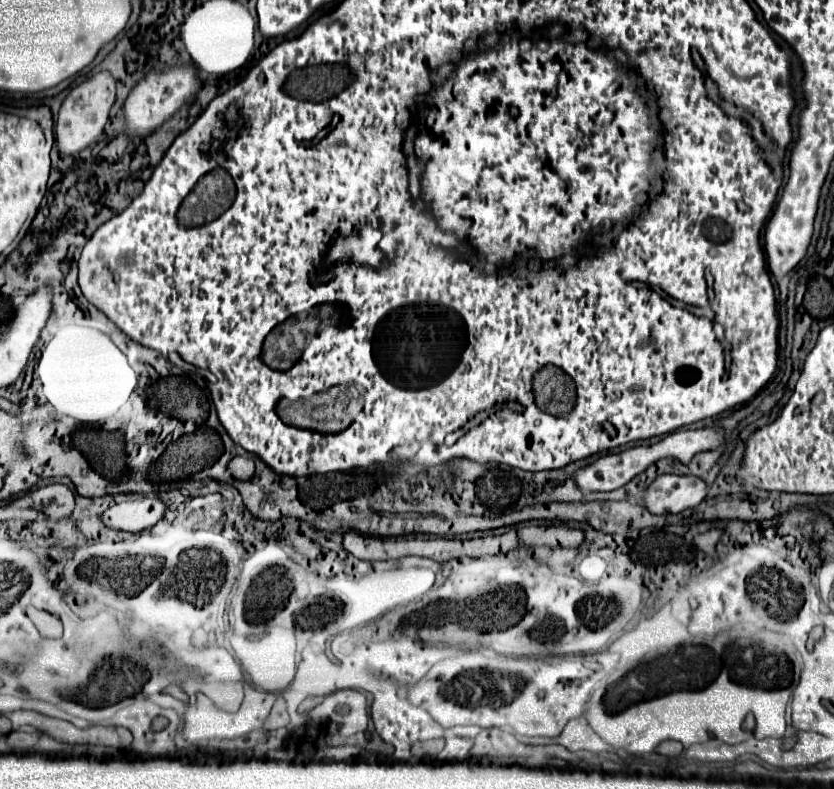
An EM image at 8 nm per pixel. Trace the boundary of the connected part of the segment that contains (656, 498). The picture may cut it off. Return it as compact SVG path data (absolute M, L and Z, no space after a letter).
M659 475L645 491L645 507L655 515L695 509L707 495L707 485L693 475Z

